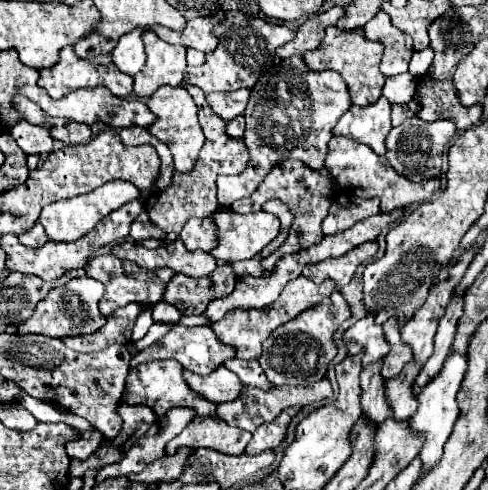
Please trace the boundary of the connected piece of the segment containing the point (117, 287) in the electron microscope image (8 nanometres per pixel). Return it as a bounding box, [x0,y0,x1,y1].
[85,255,175,315]

